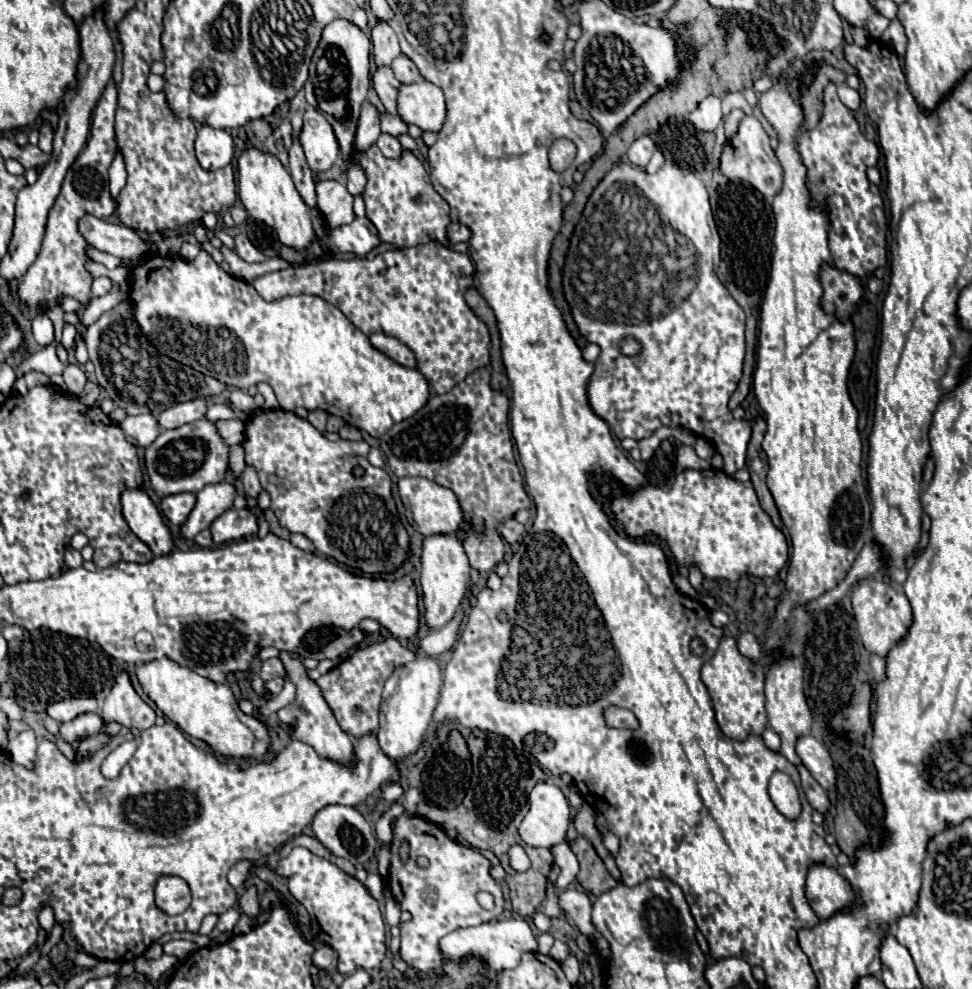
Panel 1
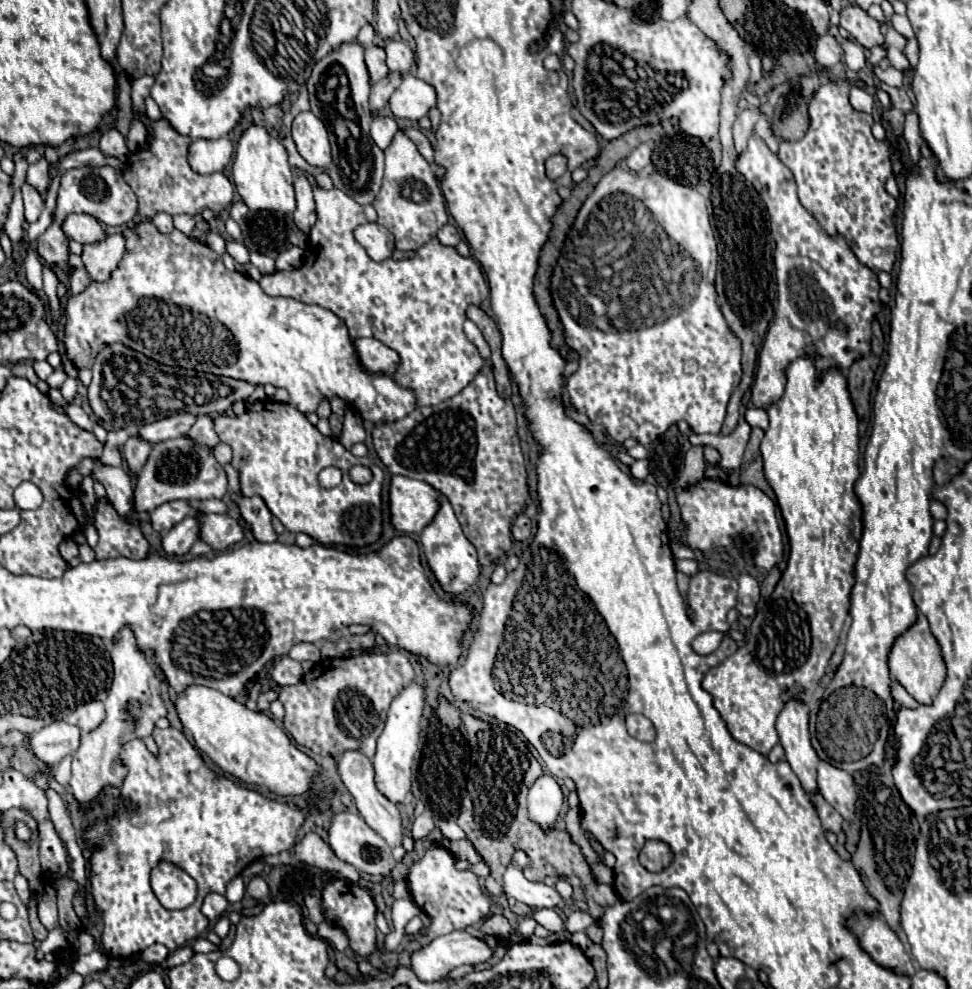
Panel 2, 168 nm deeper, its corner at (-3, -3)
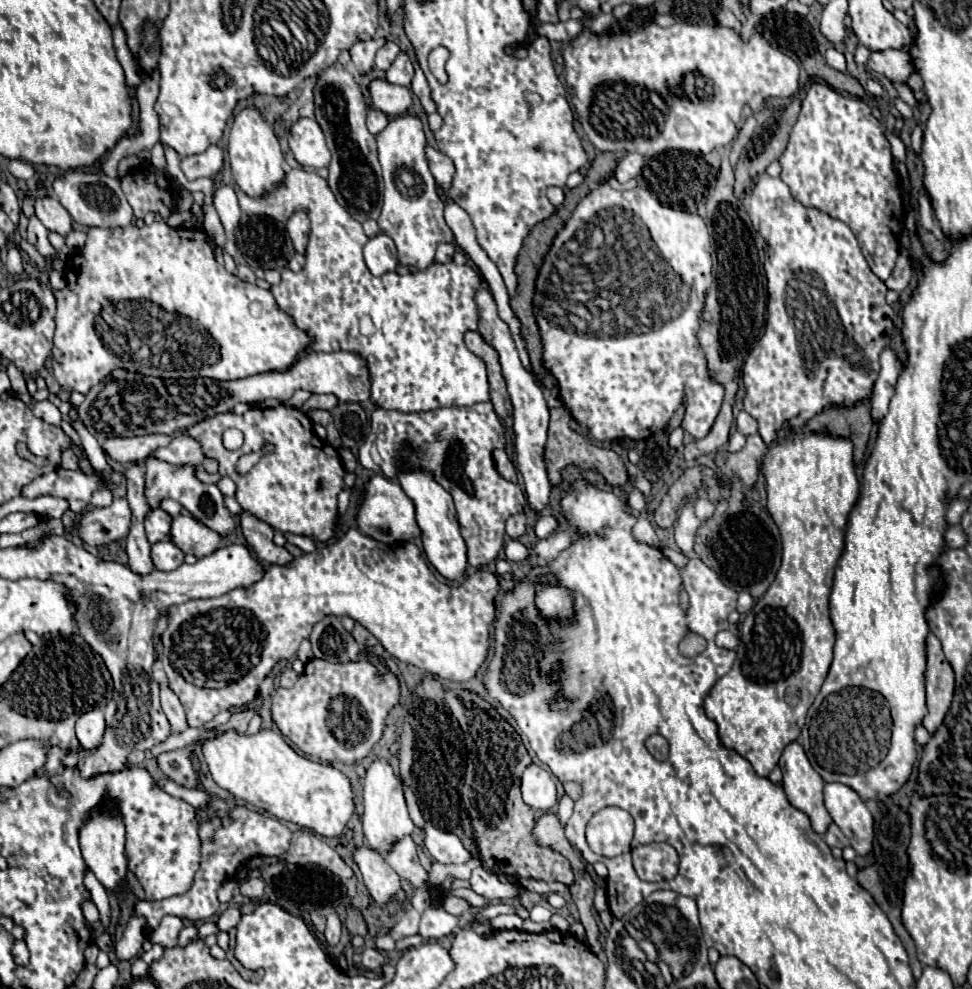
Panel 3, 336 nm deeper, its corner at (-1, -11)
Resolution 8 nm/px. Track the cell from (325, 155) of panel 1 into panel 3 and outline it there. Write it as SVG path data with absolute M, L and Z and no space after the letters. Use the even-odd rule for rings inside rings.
M299 118L289 130L289 148L295 160L305 168L329 166L331 152L319 124L311 118Z

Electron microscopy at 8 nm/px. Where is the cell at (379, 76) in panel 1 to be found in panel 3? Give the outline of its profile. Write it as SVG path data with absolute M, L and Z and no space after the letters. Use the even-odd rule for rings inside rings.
M375 40L353 44L353 48L349 52L351 52L351 60L357 66L359 74L369 74L375 68L377 50L379 50L379 44Z

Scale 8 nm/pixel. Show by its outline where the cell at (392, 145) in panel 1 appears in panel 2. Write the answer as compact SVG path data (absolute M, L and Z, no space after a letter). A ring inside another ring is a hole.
M375 114L371 122L371 138L379 148L387 148L397 132L397 124L389 114Z

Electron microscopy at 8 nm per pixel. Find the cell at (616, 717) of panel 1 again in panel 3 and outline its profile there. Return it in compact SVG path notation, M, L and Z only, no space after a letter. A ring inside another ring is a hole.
M651 734L647 740L645 740L645 746L647 750L657 758L657 760L665 760L667 754L669 754L669 744L663 736L659 734Z

